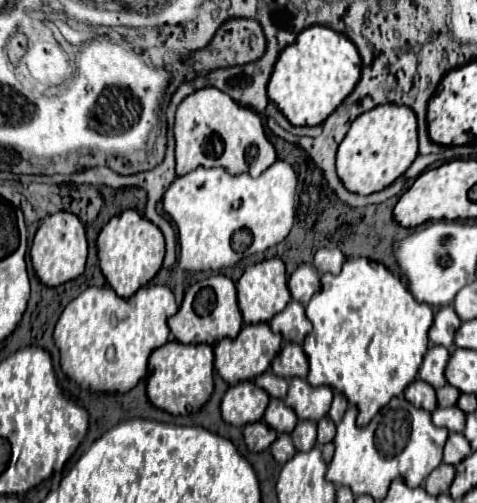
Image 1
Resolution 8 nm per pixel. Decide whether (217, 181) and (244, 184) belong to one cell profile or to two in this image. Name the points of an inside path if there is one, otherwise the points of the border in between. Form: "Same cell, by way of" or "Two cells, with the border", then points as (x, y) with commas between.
Same cell, by way of (213, 185)

